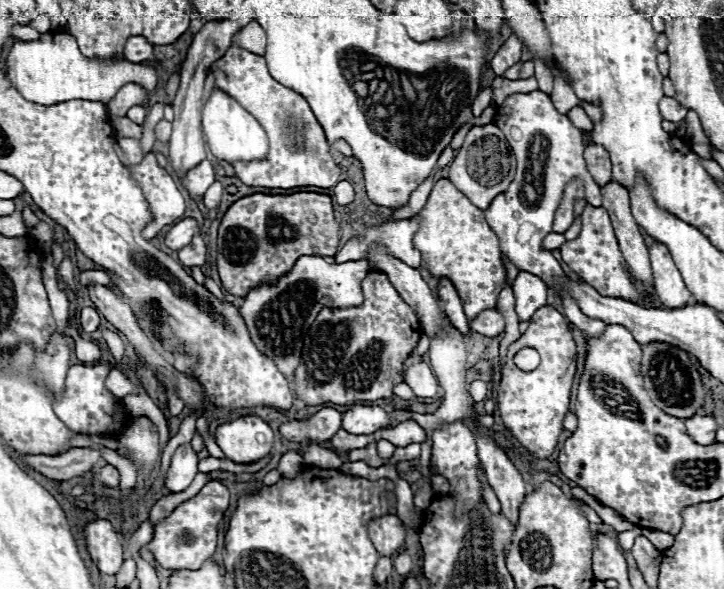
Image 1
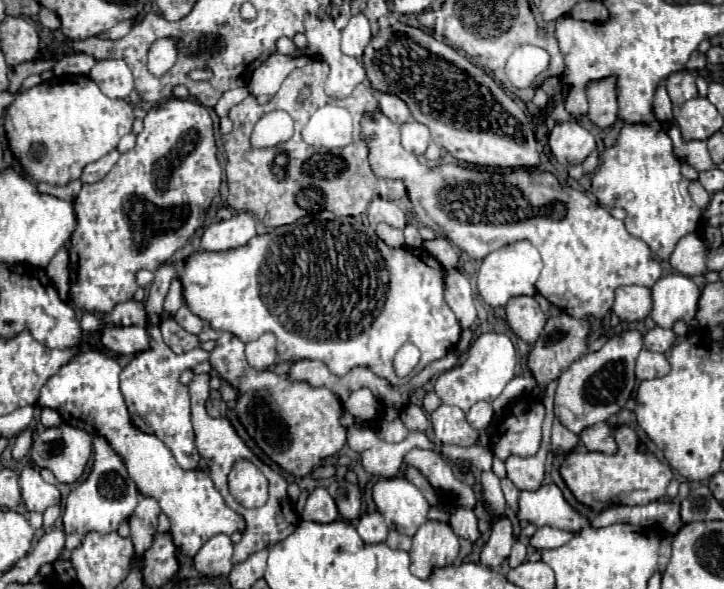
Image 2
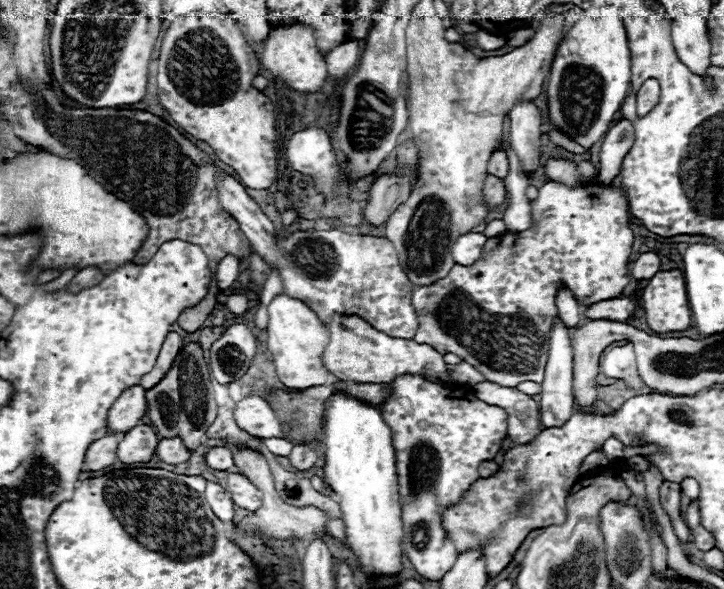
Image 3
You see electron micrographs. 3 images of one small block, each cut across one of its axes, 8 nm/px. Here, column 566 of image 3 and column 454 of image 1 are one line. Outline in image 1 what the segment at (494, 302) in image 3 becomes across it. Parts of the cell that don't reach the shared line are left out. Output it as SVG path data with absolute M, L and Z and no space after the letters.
M442 178L434 184L426 206L416 216L420 216L420 228L416 230L414 240L412 240L414 248L422 254L422 260L426 262L426 270L434 278L448 278L452 282L452 286L456 288L456 292L462 300L468 320L472 320L482 310L496 308L498 294L508 284L508 280L506 280L506 268L500 258L500 240L490 230L490 226L484 218L484 212L480 208L476 208L462 192L458 192L456 186L448 178Z

